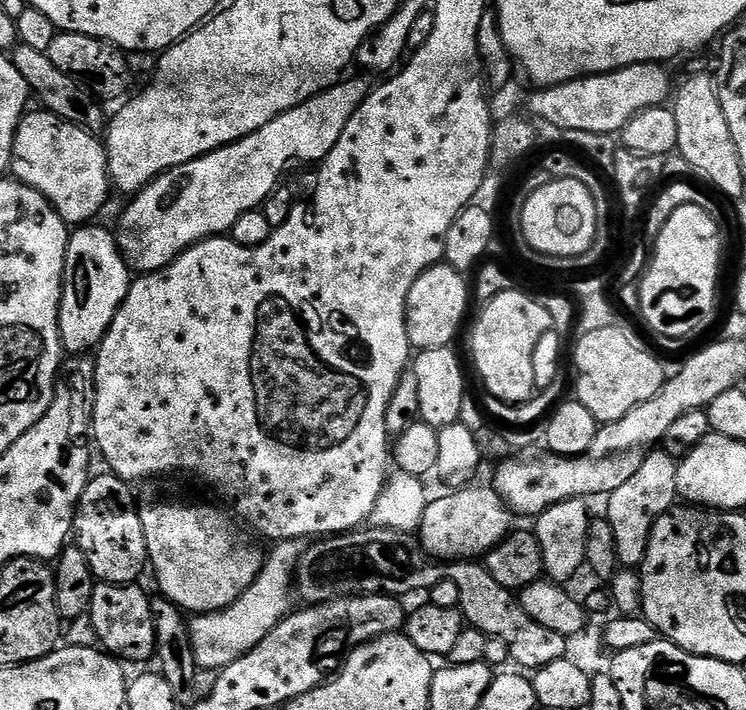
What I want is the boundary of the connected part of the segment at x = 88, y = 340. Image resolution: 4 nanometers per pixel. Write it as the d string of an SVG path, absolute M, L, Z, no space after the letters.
M92 222L87 226L77 227L68 237L64 259L64 289L60 303L60 342L65 353L72 352L68 354L88 354L99 345L128 293L129 266L120 253L120 247L116 245L115 235L98 225L99 223Z

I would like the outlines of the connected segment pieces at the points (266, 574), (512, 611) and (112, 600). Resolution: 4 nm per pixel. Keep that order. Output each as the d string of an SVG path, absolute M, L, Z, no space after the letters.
M282 540L273 548L276 549L269 556L267 553L255 582L233 604L217 612L205 612L191 617L190 635L197 669L213 668L213 670L219 670L230 666L239 656L245 656L247 652L254 650L254 646L258 646L258 642L262 642L262 638L266 638L266 634L270 634L270 630L278 627L280 621L289 615L288 599L293 599L294 596L294 573L300 555L304 553L305 545L299 540Z
M456 562L451 565L452 568L446 572L447 579L453 580L458 586L458 594L460 595L460 611L464 614L464 619L471 627L482 630L485 636L493 636L500 638L506 644L506 650L510 657L511 663L517 669L535 670L542 666L550 666L550 662L558 662L565 659L569 641L562 634L554 634L554 630L546 630L546 626L538 626L538 622L534 622L534 618L530 618L530 614L526 614L526 610L522 610L519 599L509 589L498 586L498 582L494 582L494 578L489 574L487 567L480 562Z
M97 583L86 613L87 619L92 619L92 628L100 639L99 647L121 661L129 660L132 664L140 664L148 659L151 661L156 655L155 620L154 614L151 613L152 600L140 587L139 583Z

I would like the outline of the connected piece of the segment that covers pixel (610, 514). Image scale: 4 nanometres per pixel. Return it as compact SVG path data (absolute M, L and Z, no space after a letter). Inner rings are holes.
M653 450L642 462L642 467L624 485L618 486L618 490L614 490L607 497L606 518L610 522L610 530L614 530L616 559L623 567L635 569L644 561L654 522L677 503L677 463L677 457L666 454L662 450Z

